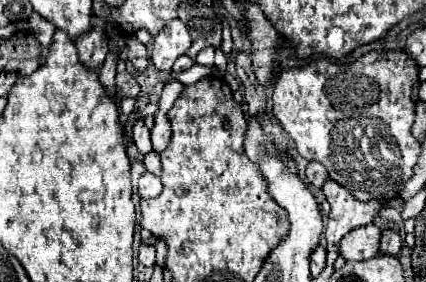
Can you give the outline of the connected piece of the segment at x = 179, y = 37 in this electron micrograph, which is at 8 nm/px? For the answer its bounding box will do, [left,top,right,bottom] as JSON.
[151,19,193,72]

